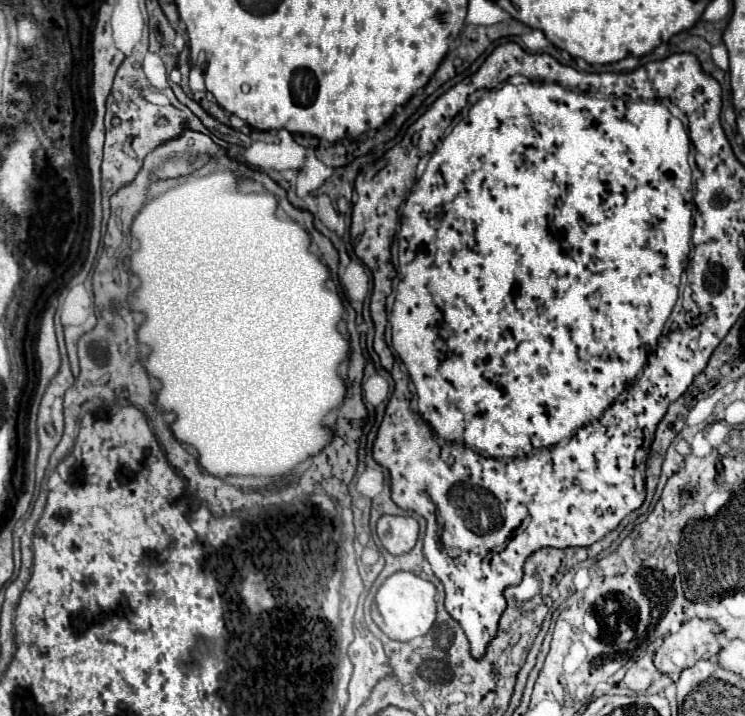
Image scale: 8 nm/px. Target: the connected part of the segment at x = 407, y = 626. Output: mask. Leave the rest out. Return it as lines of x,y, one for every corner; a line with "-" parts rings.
397,571
385,579
375,595
375,603
371,607
371,617
377,627
391,639
411,641
415,637
425,635
435,623
435,585
431,581
421,579
409,571

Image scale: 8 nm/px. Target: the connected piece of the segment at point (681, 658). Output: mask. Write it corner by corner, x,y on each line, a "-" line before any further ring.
691,619
681,625
675,635
665,637
663,645
653,657
653,665
669,675
679,677
683,669
691,667
699,659
713,659
719,653
715,639
715,623
705,619

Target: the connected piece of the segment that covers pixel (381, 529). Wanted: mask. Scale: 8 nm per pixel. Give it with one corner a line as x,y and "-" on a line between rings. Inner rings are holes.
383,515
377,521
377,535
381,545
393,553
401,555
413,549
417,535
419,535
419,525
413,517
397,517
397,515

